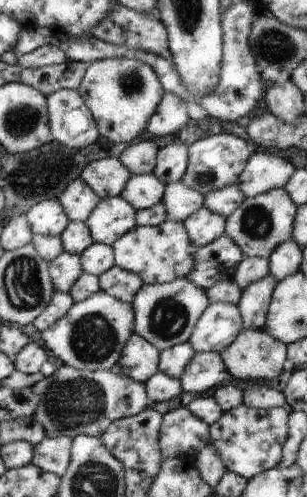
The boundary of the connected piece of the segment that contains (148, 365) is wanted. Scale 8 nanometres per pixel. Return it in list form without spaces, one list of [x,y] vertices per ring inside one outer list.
[[[139,333],[133,334],[125,347],[125,353],[113,371],[119,375],[128,375],[139,383],[148,382],[160,370],[162,351],[149,339]]]

